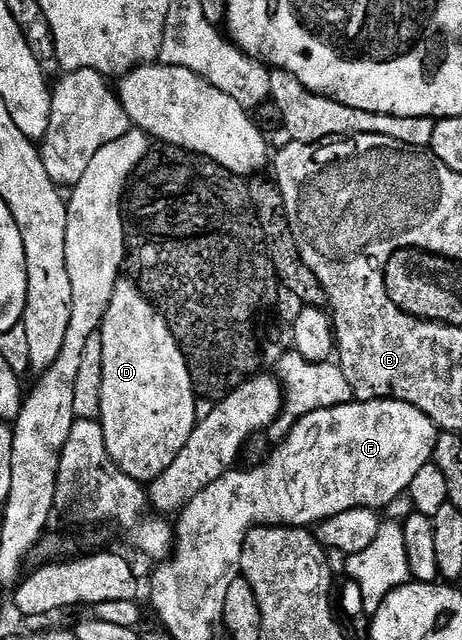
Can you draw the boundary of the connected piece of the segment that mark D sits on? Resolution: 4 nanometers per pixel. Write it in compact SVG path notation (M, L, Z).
M119 281L112 296L110 307L107 314L103 318L100 329L100 337L102 340L102 387L100 388L100 408L98 414L102 423L102 431L104 432L104 440L108 444L108 452L112 456L112 460L120 469L127 472L138 472L134 470L154 470L152 472L161 472L168 469L169 465L176 460L177 454L190 436L196 423L200 418L200 411L194 407L194 398L196 399L196 391L192 384L192 376L188 364L184 360L182 350L178 346L178 342L174 338L174 334L170 331L170 325L166 323L166 318L159 312L157 306L142 293L142 290L133 281Z

